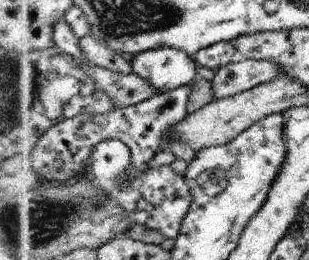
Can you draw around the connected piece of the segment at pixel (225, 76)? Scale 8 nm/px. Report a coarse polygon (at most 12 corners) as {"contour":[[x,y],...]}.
{"contour":[[239,58],[212,80],[216,100],[282,74],[279,63]]}

